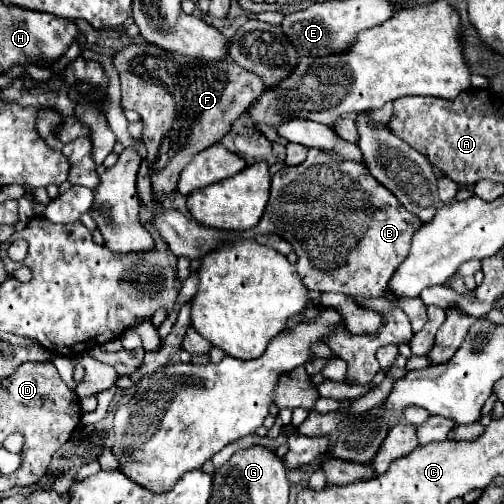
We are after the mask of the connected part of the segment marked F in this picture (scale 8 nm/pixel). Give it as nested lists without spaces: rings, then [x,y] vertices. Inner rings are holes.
[[[130,43],[112,59],[122,83],[122,107],[138,111],[144,121],[142,141],[148,149],[148,167],[154,197],[178,185],[182,169],[192,157],[218,143],[232,123],[264,91],[264,79],[240,69],[234,61],[186,57],[152,43]]]

